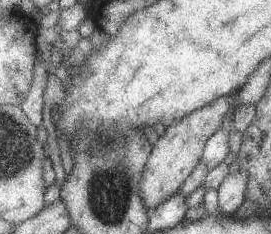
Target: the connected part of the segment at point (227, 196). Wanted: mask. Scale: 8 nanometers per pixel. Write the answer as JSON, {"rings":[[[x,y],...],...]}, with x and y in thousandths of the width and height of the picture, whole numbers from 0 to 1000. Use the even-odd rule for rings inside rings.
{"rings":[[[882,726],[845,744],[804,799],[804,876],[812,910],[860,919],[908,855],[919,744]]]}

